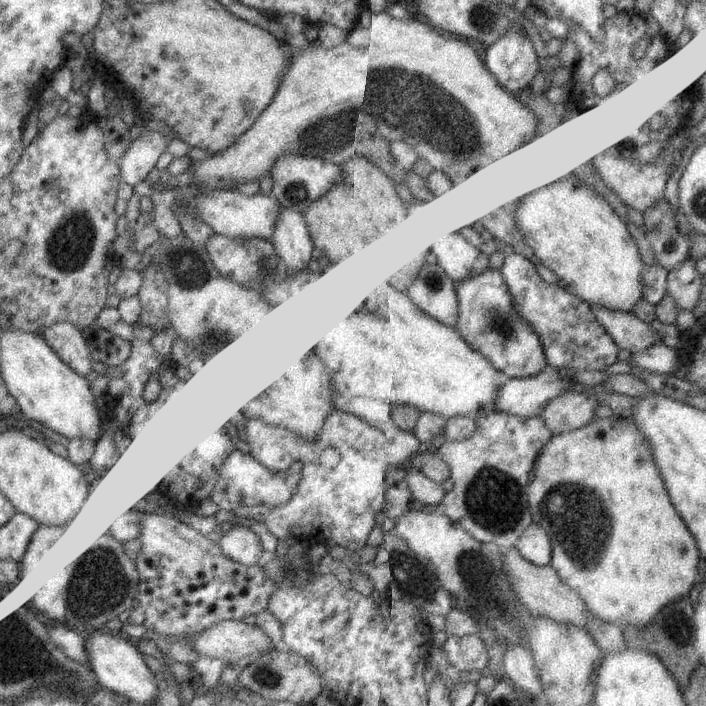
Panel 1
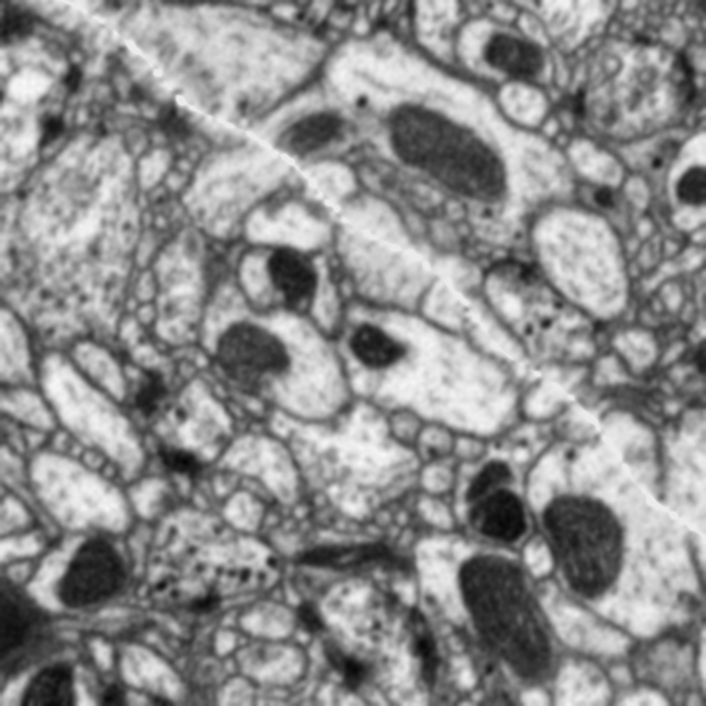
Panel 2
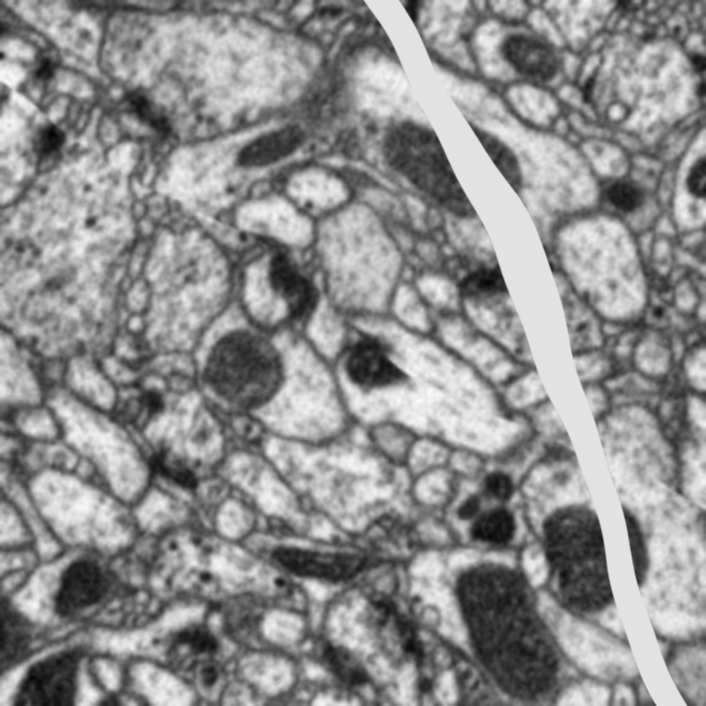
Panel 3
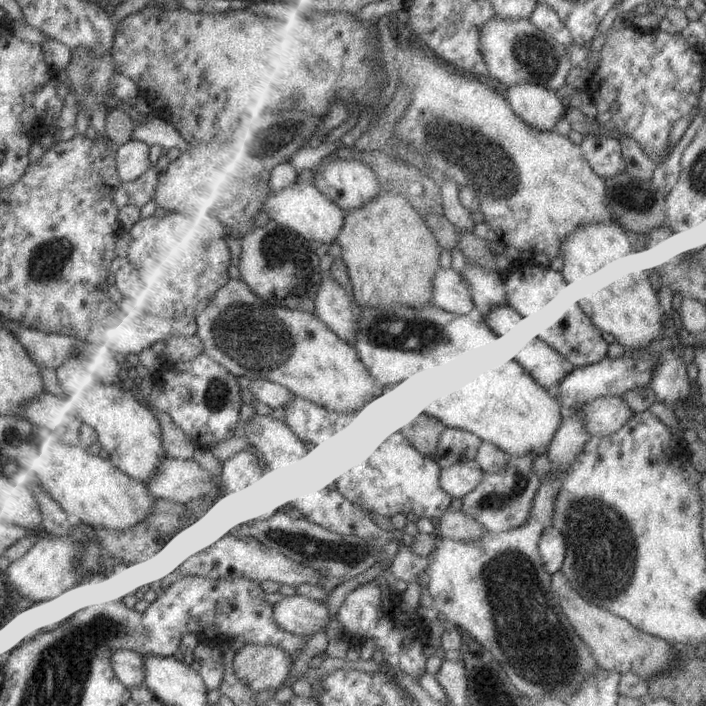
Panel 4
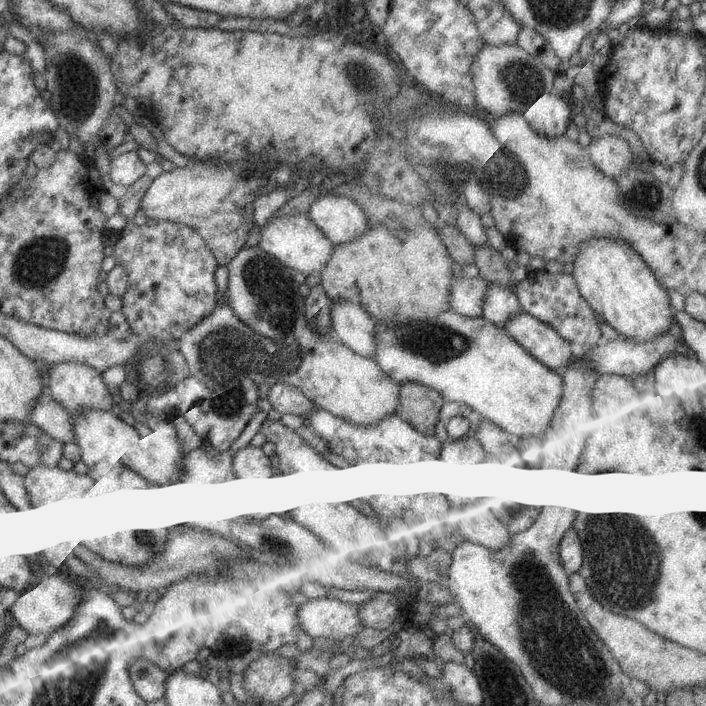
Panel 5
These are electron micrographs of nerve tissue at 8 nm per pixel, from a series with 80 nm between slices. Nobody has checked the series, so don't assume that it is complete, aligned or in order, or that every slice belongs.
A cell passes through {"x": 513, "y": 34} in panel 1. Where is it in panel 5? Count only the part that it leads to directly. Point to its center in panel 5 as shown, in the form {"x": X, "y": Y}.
{"x": 548, "y": 114}

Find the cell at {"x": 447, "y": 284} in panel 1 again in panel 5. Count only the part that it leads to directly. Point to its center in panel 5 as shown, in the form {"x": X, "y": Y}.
{"x": 466, "y": 293}

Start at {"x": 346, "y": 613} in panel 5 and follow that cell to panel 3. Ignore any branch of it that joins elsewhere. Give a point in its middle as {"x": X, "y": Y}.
{"x": 283, "y": 628}

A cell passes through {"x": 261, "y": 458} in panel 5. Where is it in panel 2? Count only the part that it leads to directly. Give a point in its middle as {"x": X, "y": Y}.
{"x": 242, "y": 511}

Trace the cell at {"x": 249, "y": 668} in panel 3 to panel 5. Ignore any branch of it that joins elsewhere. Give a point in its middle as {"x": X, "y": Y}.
{"x": 267, "y": 679}

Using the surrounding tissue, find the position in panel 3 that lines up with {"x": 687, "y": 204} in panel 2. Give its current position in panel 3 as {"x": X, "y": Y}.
{"x": 696, "y": 195}

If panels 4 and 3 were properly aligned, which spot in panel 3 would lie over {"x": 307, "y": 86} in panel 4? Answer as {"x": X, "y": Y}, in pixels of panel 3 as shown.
{"x": 286, "y": 107}

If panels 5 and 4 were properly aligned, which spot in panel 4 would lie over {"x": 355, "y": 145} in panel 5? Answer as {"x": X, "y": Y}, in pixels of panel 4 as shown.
{"x": 374, "y": 118}

